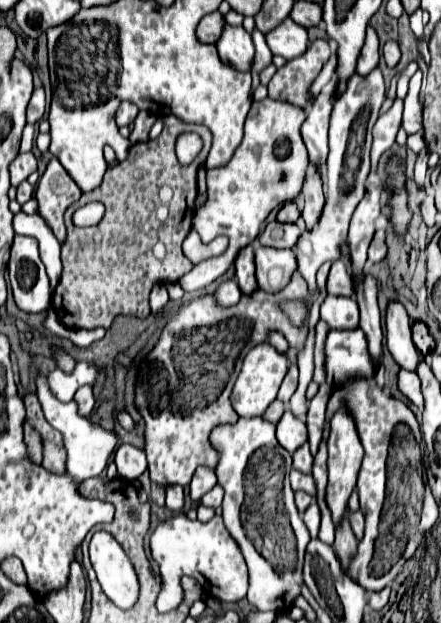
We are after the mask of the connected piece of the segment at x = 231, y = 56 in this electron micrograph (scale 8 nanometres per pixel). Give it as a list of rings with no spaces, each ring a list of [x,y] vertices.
[[[225,23],[219,41],[215,43],[223,63],[231,65],[237,71],[249,71],[255,57],[255,47],[251,35],[243,27],[233,27]]]

